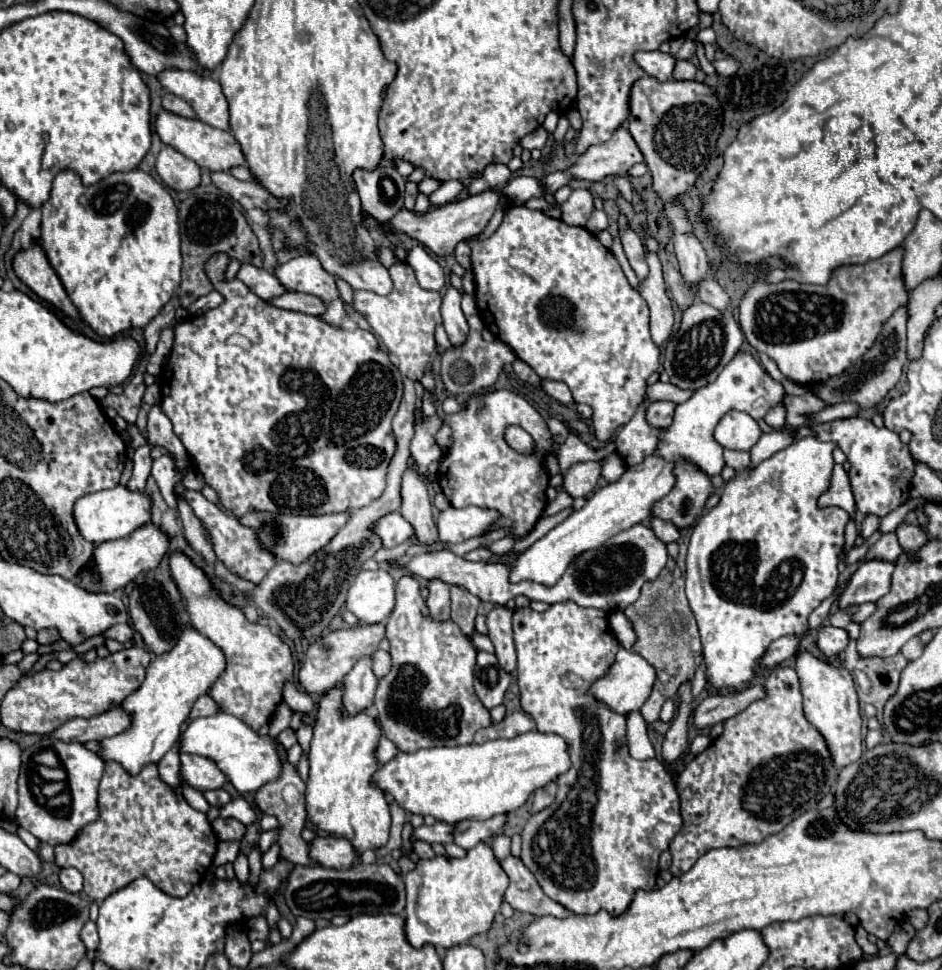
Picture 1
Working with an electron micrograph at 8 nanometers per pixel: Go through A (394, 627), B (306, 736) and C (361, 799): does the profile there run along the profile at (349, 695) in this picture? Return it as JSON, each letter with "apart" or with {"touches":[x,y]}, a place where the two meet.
{"A":{"touches":[374,694]},"B":"apart","C":{"touches":[344,708]}}

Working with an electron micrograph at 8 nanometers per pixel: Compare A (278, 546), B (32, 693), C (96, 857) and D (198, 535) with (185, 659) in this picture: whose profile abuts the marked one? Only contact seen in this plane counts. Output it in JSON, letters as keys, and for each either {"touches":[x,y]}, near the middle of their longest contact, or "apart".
{"A":"apart","B":{"touches":[140,682]},"C":{"touches":[129,773]},"D":"apart"}

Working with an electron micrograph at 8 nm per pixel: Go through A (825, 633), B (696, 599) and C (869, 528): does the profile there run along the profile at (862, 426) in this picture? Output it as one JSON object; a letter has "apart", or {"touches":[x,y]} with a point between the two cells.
{"A":"apart","B":{"touches":[827,440]},"C":{"touches":[873,514]}}

